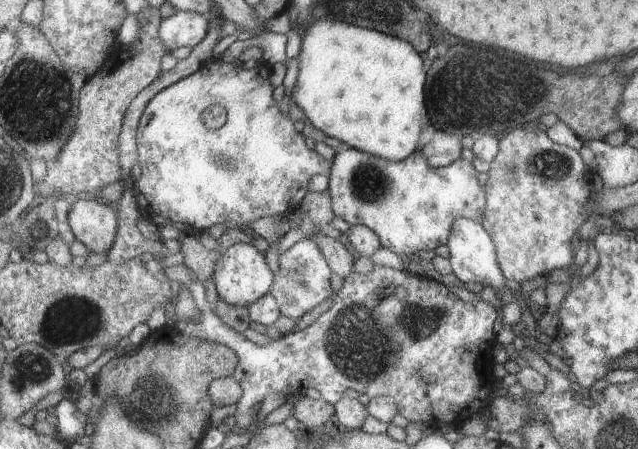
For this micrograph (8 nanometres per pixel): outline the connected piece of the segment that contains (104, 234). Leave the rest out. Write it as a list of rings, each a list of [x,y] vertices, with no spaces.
[[[77,200],[69,210],[67,228],[91,252],[111,252],[121,228],[121,214],[99,200]]]

